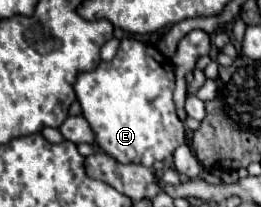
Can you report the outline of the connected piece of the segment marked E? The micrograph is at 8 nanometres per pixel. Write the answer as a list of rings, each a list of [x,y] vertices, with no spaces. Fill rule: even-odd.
[[[133,38],[121,40],[121,46],[113,60],[101,62],[93,72],[79,74],[73,84],[73,90],[83,110],[83,118],[89,122],[97,146],[121,164],[133,162],[147,168],[151,168],[157,160],[167,160],[169,156],[173,156],[173,150],[185,142],[185,126],[175,114],[173,88],[175,74],[171,62],[153,46],[147,46]]]

